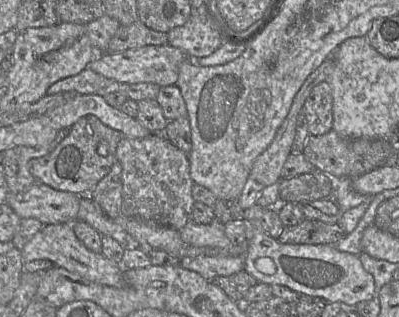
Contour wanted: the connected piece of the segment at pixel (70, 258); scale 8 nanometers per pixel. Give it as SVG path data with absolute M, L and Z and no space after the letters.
M69 223L49 224L44 227L29 241L21 250L24 263L48 259L54 266L65 268L76 273L90 281L100 284L124 288L126 280L124 270L128 269L106 258L102 253L94 253L87 249L85 245L77 238Z

